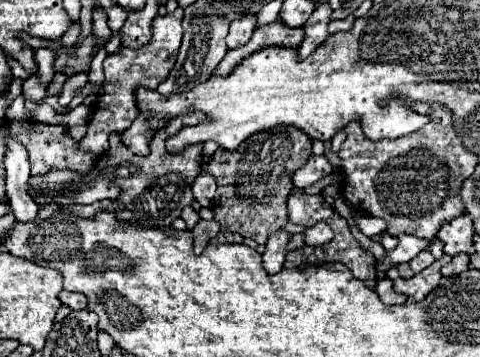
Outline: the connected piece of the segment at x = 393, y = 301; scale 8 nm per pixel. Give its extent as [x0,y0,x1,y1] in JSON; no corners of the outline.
[375,279,407,305]

